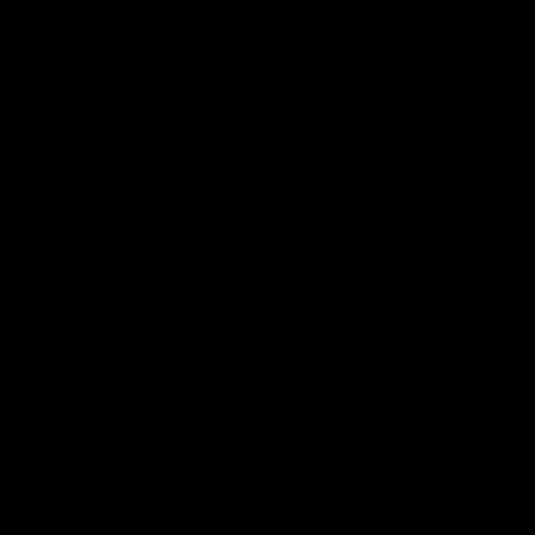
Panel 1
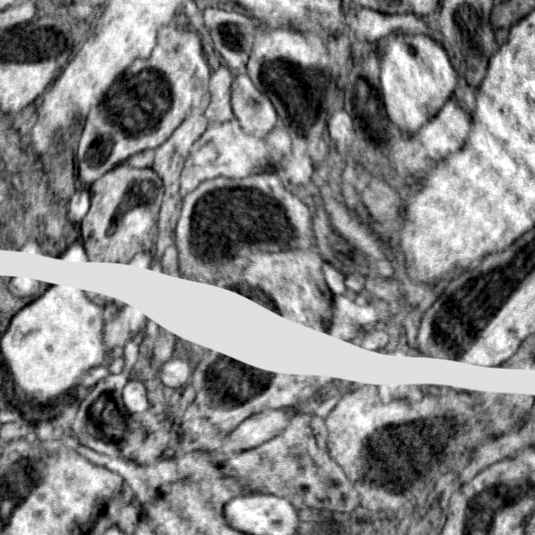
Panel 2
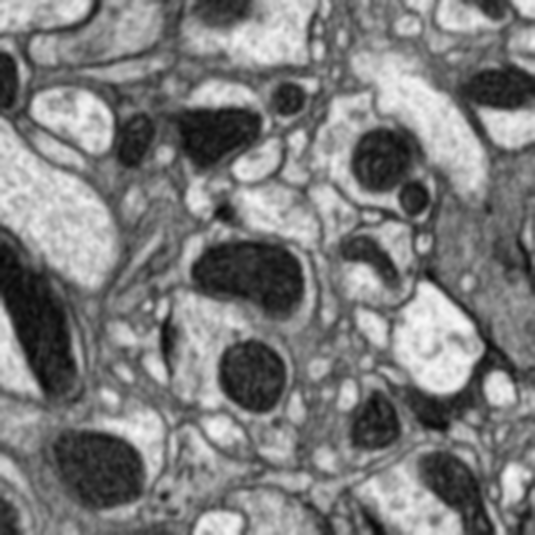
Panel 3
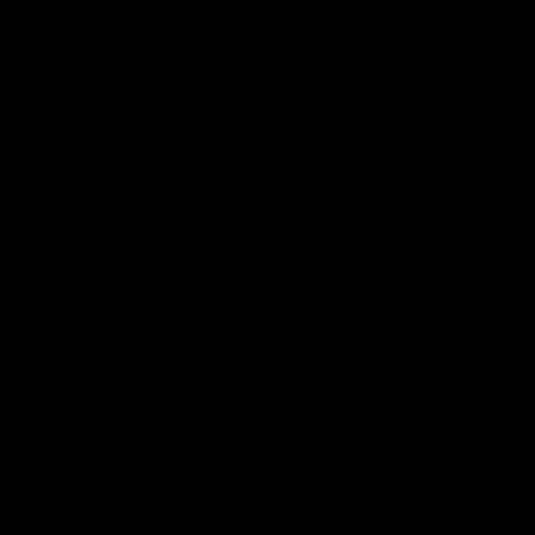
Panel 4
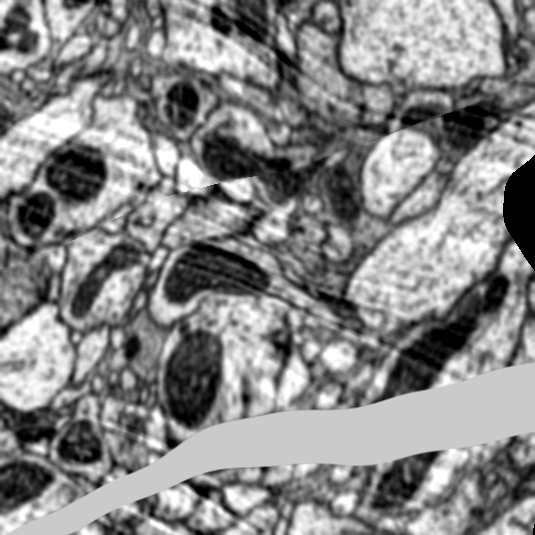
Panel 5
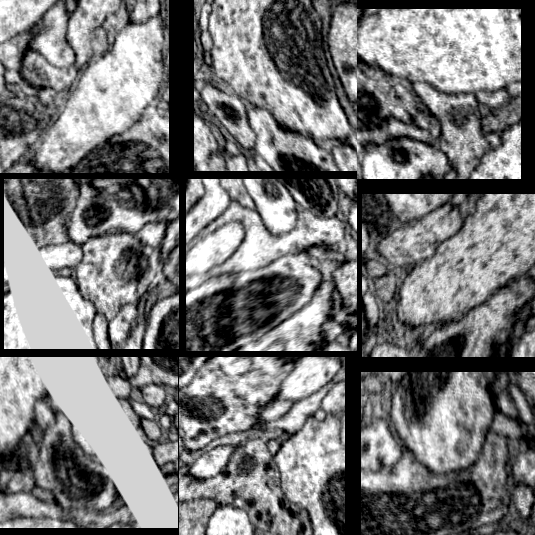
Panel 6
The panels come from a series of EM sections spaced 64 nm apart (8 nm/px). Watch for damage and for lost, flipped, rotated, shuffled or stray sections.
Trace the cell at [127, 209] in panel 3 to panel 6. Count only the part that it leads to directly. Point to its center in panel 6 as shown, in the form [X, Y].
[385, 286]

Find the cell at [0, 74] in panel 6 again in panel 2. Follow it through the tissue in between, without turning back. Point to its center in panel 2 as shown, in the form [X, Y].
[22, 12]

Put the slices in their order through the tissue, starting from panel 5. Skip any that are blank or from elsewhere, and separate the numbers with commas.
5, 3, 2, 6

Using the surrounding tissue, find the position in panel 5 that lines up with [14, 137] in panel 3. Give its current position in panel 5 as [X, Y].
[454, 184]

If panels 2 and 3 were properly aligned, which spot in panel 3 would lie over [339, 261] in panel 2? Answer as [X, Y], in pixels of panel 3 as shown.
[159, 283]

